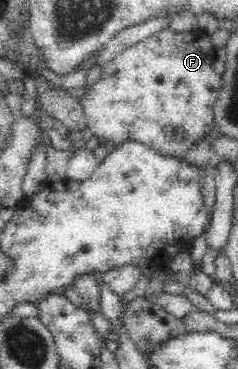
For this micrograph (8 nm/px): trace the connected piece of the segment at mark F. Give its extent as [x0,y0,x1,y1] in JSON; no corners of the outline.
[80,28,222,160]

